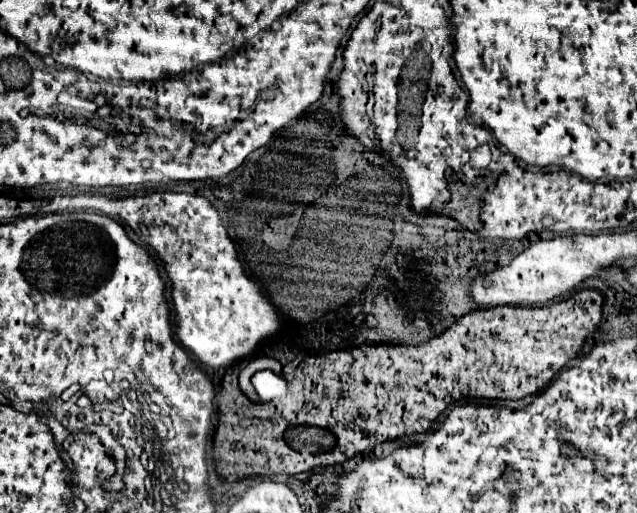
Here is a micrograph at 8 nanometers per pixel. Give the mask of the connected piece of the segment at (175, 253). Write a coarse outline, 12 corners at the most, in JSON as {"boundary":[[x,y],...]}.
{"boundary":[[64,197],[119,216],[172,281],[176,337],[228,367],[280,329],[204,197]]}

